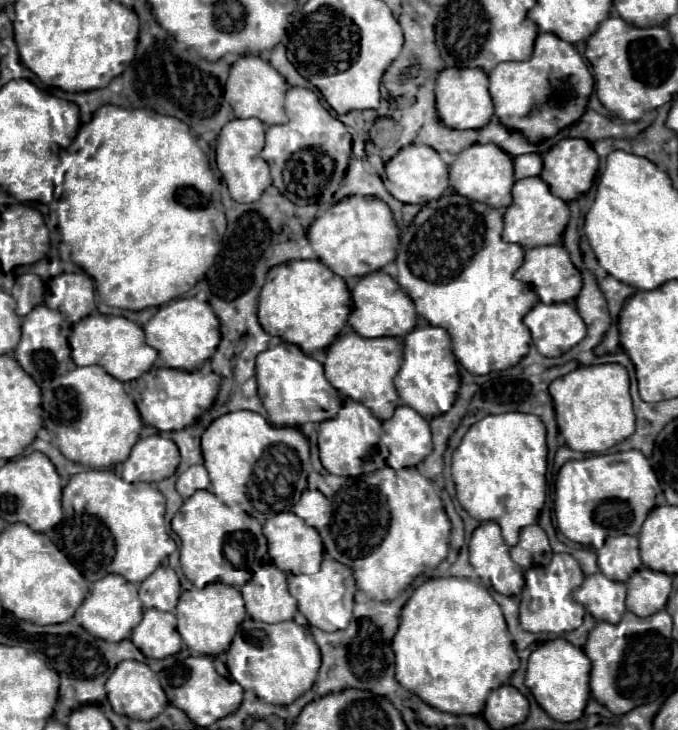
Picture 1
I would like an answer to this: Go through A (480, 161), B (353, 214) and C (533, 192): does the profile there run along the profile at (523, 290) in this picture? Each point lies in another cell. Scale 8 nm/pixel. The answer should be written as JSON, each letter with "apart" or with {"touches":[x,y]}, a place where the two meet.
{"A":{"touches":[476,200]},"B":{"touches":[399,241]},"C":{"touches":[502,232]}}

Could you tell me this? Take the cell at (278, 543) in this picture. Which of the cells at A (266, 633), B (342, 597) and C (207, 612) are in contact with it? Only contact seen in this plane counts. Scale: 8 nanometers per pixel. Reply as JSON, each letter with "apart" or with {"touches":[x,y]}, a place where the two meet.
{"A":"apart","B":{"touches":[307,574]},"C":"apart"}

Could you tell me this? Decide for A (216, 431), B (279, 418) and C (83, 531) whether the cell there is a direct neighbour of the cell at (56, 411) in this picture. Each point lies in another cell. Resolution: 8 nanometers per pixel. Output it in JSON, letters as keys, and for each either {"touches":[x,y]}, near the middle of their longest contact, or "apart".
{"A":"apart","B":"apart","C":{"touches":[99,468]}}

